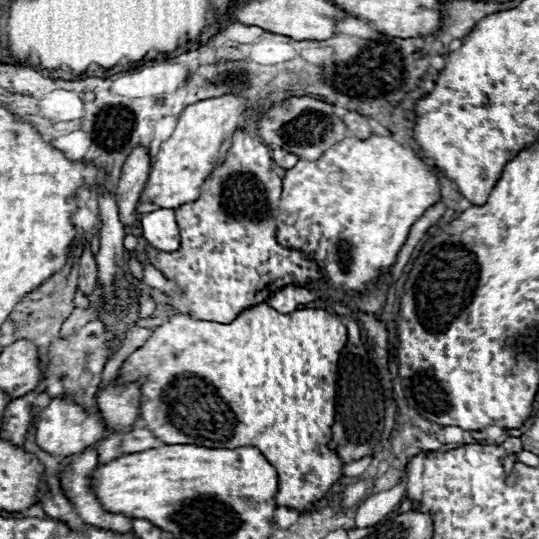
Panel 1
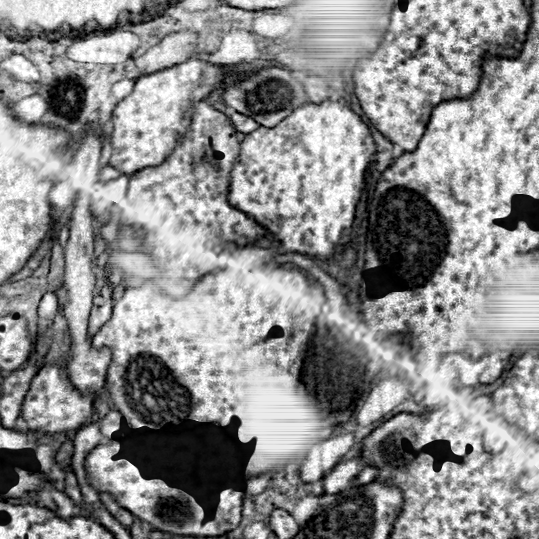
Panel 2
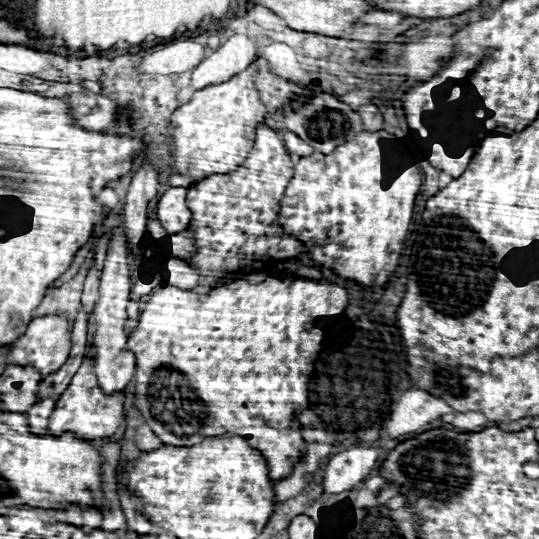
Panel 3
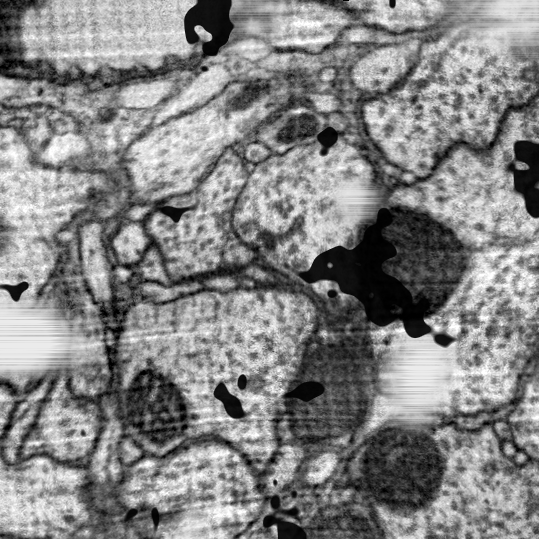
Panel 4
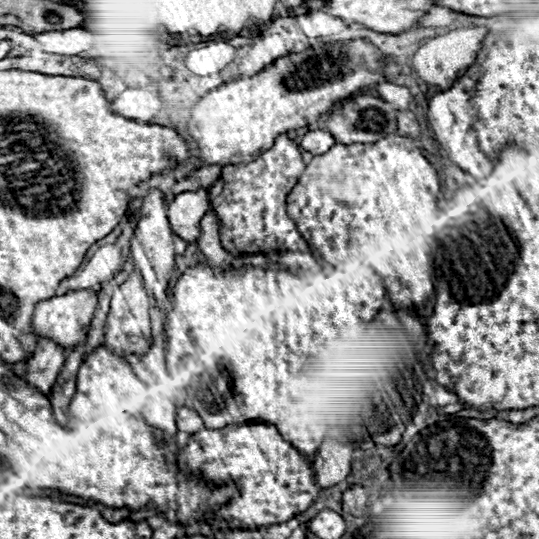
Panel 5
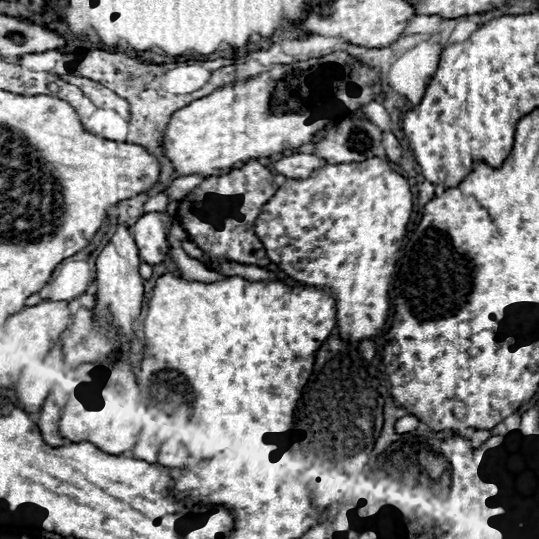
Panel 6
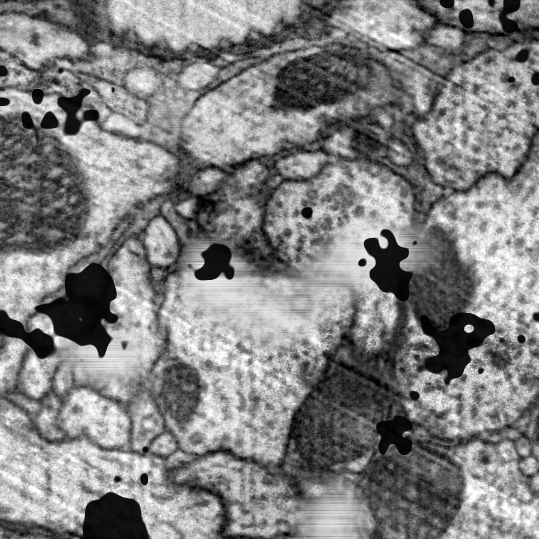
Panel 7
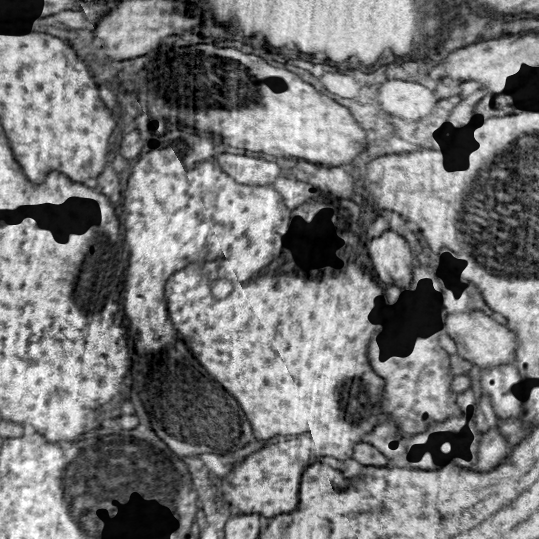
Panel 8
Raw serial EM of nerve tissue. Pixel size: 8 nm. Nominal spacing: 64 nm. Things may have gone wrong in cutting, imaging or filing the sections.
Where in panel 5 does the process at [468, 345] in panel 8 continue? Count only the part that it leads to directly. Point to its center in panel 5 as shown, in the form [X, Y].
[66, 320]

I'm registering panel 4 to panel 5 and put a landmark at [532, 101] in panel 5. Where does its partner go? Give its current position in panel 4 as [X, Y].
[475, 111]

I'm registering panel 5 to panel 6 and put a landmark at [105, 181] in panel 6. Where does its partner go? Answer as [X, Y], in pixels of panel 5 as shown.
[138, 161]

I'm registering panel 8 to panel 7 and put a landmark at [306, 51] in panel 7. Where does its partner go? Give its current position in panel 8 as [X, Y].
[231, 56]

